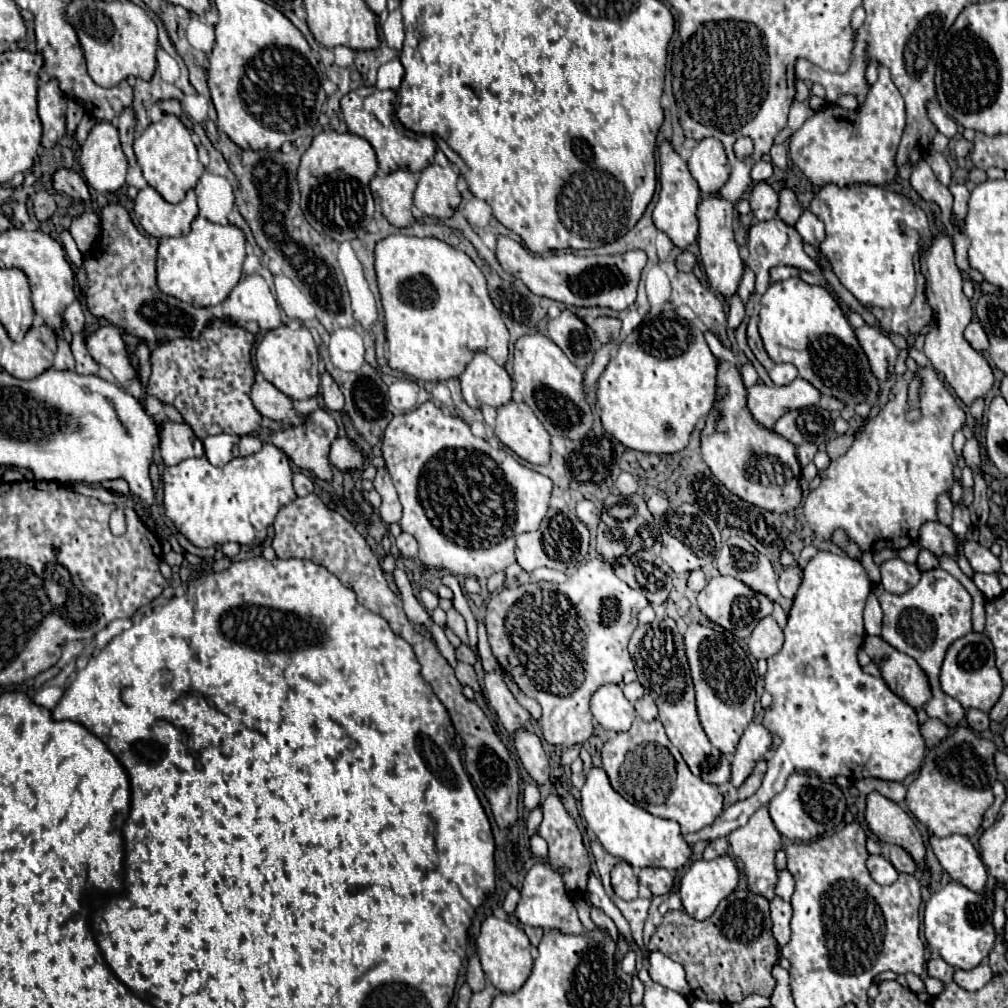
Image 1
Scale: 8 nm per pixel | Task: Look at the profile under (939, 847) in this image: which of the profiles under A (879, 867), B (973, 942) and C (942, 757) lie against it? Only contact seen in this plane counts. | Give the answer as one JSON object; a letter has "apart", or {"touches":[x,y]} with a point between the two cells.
{"A":"apart","B":{"touches":[965,886]},"C":{"touches":[950,835]}}

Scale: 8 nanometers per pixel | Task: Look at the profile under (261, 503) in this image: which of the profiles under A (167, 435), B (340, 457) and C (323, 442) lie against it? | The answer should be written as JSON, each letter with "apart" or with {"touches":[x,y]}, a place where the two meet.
{"A":{"touches":[182,460]},"B":"apart","C":{"touches":[280,449]}}

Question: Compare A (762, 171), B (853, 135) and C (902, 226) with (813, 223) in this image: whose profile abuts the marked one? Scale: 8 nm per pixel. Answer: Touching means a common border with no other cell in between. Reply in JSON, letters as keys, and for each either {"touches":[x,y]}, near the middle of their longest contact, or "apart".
{"A":"apart","B":"apart","C":{"touches":[822,223]}}

